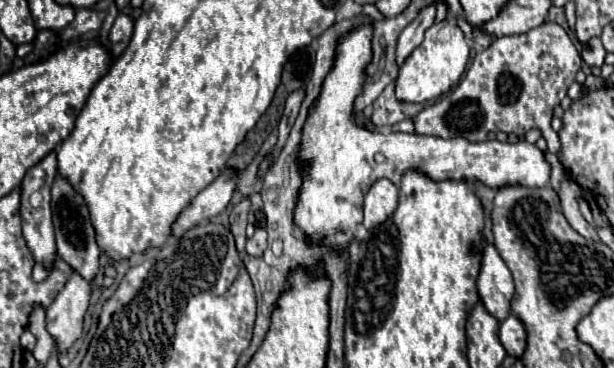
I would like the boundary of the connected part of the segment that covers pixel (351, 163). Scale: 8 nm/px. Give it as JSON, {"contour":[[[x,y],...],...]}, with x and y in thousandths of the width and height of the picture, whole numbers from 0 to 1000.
{"contour":[[[585,65],[565,92],[552,98],[549,130],[546,130],[546,163],[536,190],[536,201],[526,217],[523,250],[513,266],[513,277],[503,293],[497,342],[493,342],[493,375],[490,402],[484,418],[484,446],[493,457],[493,500],[487,505],[487,554],[480,554],[480,614],[490,625],[497,658],[503,668],[536,668],[546,685],[562,685],[578,652],[581,652],[581,614],[591,603],[591,538],[598,516],[612,489],[634,484],[643,505],[650,505],[650,489],[656,467],[676,457],[692,467],[705,489],[783,489],[787,500],[800,511],[816,511],[826,500],[849,500],[858,511],[881,511],[894,500],[897,478],[897,446],[888,429],[888,418],[862,386],[842,386],[842,391],[822,391],[813,380],[793,380],[793,386],[764,386],[754,375],[705,375],[705,370],[673,370],[673,364],[617,364],[601,359],[594,348],[585,348],[575,326],[575,283],[585,250],[591,250],[591,228],[598,217],[598,174],[607,163],[604,141],[604,65]]]}

